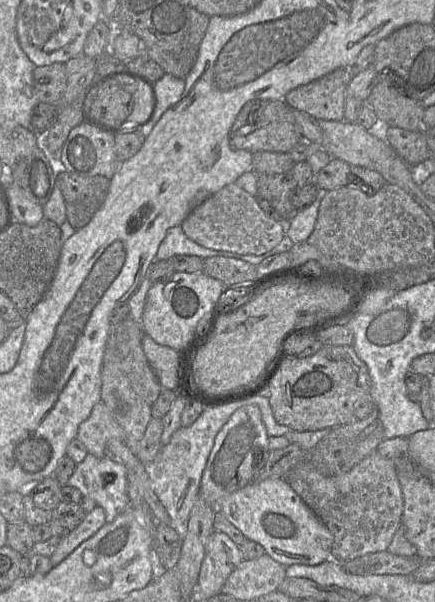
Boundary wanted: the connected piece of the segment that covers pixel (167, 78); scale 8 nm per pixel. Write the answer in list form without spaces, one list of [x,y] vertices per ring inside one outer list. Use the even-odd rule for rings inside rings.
[[[165,73],[156,82],[151,82],[155,93],[155,109],[144,132],[151,130],[163,113],[175,105],[182,97],[186,87],[185,79]]]

